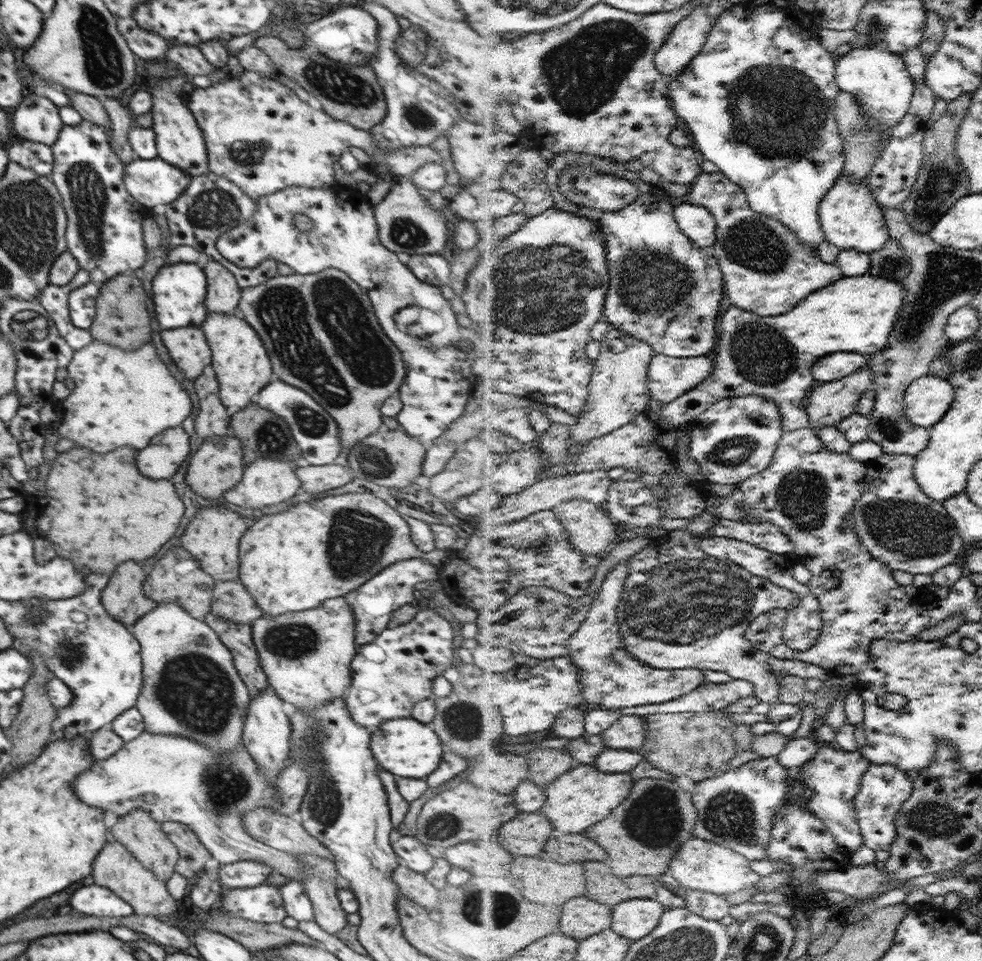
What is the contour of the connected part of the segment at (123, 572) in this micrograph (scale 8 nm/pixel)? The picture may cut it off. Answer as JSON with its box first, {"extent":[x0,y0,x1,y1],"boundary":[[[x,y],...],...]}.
{"extent":[101,562,157,629],"boundary":[[[124,562],[102,589],[101,601],[106,612],[128,629],[138,618],[156,608],[157,603],[144,596],[144,581],[144,572],[138,564]]]}

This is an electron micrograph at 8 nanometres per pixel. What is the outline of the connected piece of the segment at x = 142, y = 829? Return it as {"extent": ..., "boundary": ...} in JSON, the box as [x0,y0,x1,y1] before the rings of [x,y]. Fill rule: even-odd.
{"extent":[110,809,179,882],"boundary":[[[135,809],[117,818],[116,824],[110,831],[111,837],[121,842],[148,870],[154,872],[154,876],[162,882],[167,880],[175,872],[175,866],[179,859],[179,852],[175,844],[163,831],[161,823],[156,822],[145,810]]]}

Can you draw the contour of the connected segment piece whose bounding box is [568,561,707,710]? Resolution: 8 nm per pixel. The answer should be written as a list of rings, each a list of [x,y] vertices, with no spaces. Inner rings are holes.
[[[631,561],[618,564],[610,572],[601,592],[591,606],[592,610],[586,622],[583,622],[582,628],[570,638],[568,655],[572,655],[578,667],[582,669],[580,677],[582,677],[582,689],[584,689],[586,701],[601,704],[610,710],[670,702],[696,691],[707,683],[705,670],[654,668],[634,658],[634,654],[626,648],[626,642],[621,634],[620,603],[631,572]]]

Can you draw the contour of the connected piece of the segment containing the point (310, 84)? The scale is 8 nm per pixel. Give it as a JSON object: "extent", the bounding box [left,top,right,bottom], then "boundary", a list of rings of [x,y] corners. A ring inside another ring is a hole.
{"extent":[253,32,386,131],"boundary":[[[276,32],[258,37],[253,45],[261,48],[278,68],[278,73],[296,82],[316,100],[319,107],[335,119],[347,122],[357,129],[368,131],[386,117],[386,98],[377,82],[373,68],[368,64],[346,64],[334,61],[310,49],[293,49]]]}

